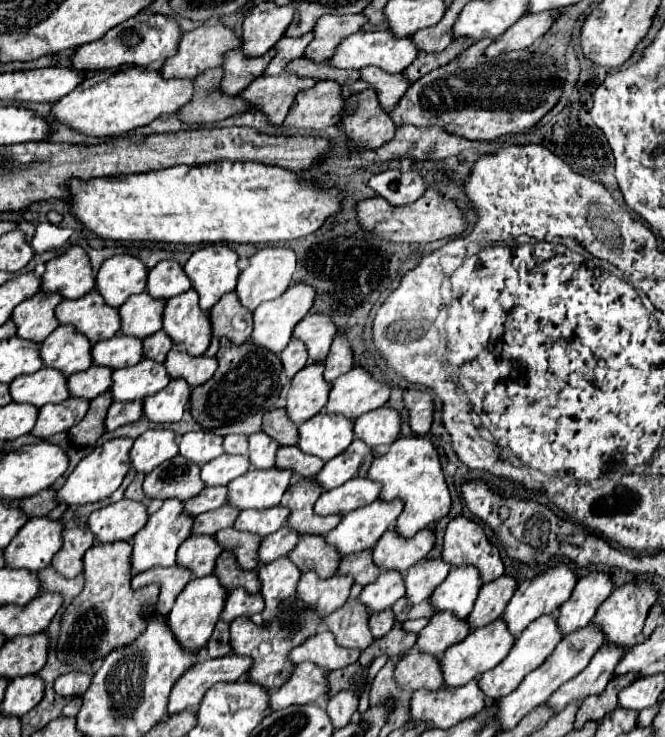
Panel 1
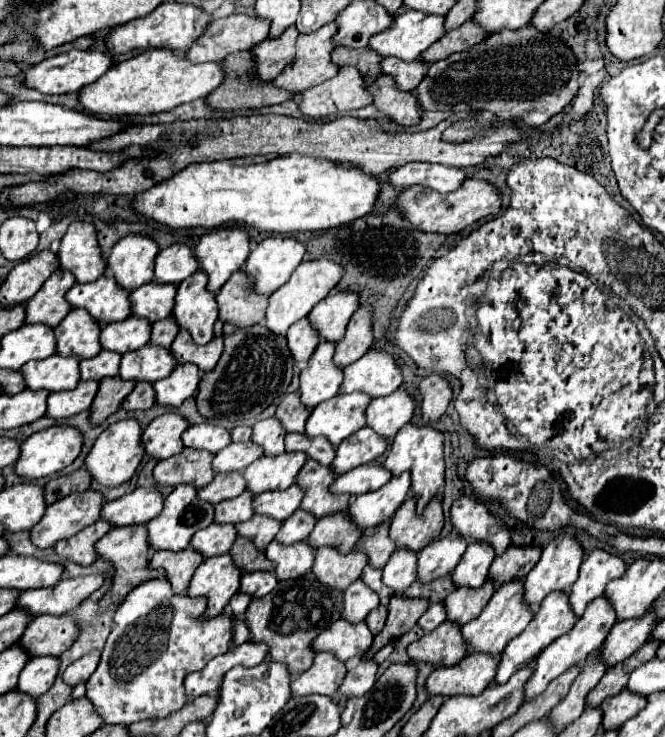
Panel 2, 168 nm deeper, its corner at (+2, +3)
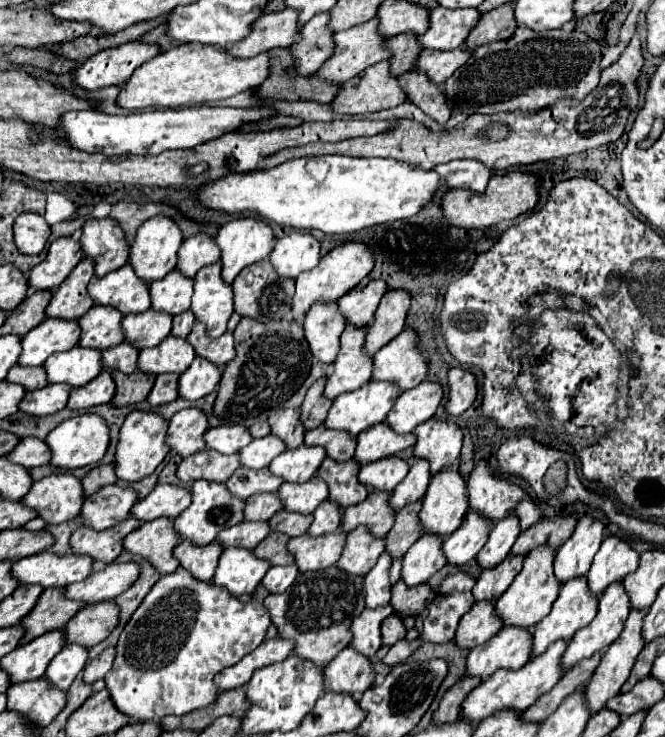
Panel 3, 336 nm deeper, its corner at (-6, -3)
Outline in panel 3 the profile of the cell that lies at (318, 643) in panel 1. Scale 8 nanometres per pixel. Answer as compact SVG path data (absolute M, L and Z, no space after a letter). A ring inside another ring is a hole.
M390 605L380 607L380 609L364 609L350 625L352 633L352 649L358 649L360 655L372 659L374 653L380 649L382 639L380 639L380 623L394 613Z

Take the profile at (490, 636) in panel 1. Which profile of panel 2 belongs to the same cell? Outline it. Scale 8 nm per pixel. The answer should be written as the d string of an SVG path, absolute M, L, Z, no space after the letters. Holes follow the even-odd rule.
M512 579L510 583L498 585L492 599L482 609L482 613L476 619L462 625L462 635L468 641L470 651L486 651L486 653L498 655L518 633L526 629L532 617L534 617L534 609L528 603L524 603L524 581Z

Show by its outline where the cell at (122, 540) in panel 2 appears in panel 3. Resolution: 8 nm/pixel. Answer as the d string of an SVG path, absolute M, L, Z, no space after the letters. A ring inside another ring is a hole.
M172 519L142 523L138 529L124 537L122 545L126 551L144 557L162 575L174 573L178 569L178 561L172 555L172 549L178 545L178 535L174 531Z

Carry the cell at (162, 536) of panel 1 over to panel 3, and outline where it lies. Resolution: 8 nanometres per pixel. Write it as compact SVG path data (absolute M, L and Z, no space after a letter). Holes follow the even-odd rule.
M196 481L192 485L192 503L174 519L174 529L182 541L190 541L196 547L208 545L216 539L218 531L242 521L242 509L244 509L244 501L230 495L222 483Z

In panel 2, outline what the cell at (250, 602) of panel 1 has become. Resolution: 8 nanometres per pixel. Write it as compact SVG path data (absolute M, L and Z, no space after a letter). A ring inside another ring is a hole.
M254 571L254 573L244 573L242 575L242 585L240 591L248 593L252 597L262 597L270 593L276 587L278 579L274 571Z

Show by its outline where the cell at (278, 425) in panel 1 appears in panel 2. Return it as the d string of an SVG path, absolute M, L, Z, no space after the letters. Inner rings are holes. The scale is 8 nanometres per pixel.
M300 391L288 393L280 407L276 409L276 417L284 423L284 429L288 433L304 433L304 425L310 417L310 411L306 409L306 405L302 405L300 401Z

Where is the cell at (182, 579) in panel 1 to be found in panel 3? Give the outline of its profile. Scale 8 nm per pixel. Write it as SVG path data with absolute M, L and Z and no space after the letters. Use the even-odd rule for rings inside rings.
M182 541L180 545L174 547L174 557L180 561L182 569L190 571L192 577L196 577L198 581L212 579L220 553L222 553L222 547L216 545L216 541L204 547L194 547L188 541Z

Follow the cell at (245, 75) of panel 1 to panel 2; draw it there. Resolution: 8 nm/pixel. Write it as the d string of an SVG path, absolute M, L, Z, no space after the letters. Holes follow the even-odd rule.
M290 25L280 37L266 39L252 49L256 51L256 63L260 63L260 79L276 79L292 63L298 35L298 29Z

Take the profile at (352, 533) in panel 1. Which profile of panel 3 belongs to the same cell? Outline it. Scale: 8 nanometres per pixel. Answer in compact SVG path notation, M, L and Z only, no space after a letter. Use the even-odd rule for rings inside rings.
M416 459L410 465L408 475L404 477L402 483L396 485L396 489L390 493L390 507L394 511L400 511L404 505L418 501L424 497L426 487L430 483L430 465L424 459Z

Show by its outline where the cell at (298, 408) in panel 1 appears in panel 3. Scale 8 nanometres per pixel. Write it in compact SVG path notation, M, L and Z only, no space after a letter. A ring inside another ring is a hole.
M348 327L340 337L340 351L332 363L332 373L326 377L324 397L334 401L338 395L356 391L370 379L372 357L362 353L366 329Z

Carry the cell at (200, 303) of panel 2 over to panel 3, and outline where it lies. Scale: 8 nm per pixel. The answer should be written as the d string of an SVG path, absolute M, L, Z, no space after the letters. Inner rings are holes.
M220 263L208 265L196 273L190 311L194 313L196 321L206 325L206 331L212 339L226 331L226 323L234 311L234 305L232 287L220 277Z

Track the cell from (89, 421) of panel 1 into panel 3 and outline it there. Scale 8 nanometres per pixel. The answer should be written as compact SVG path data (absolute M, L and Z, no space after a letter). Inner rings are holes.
M112 373L112 379L116 383L116 395L114 399L110 401L114 407L130 407L138 401L144 401L154 385L154 375L148 375L148 373L130 373L130 375L124 375L124 373Z

